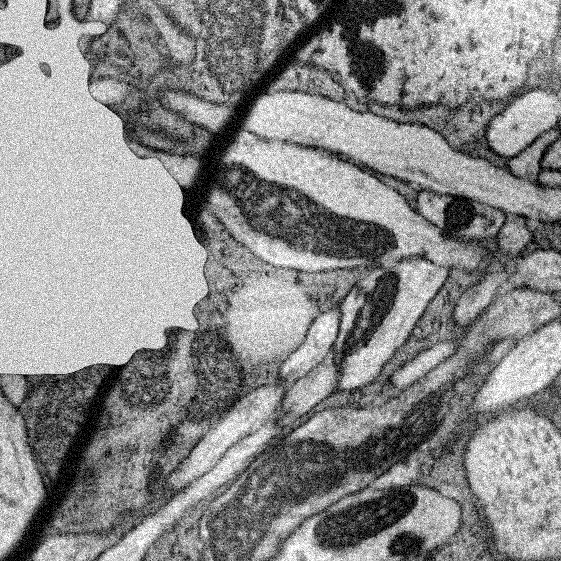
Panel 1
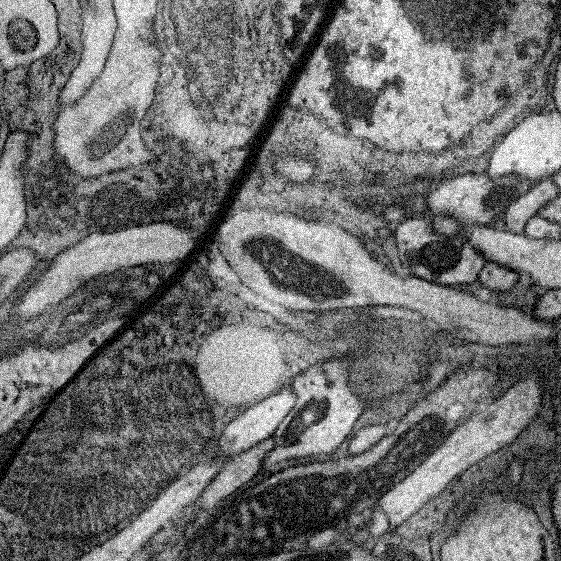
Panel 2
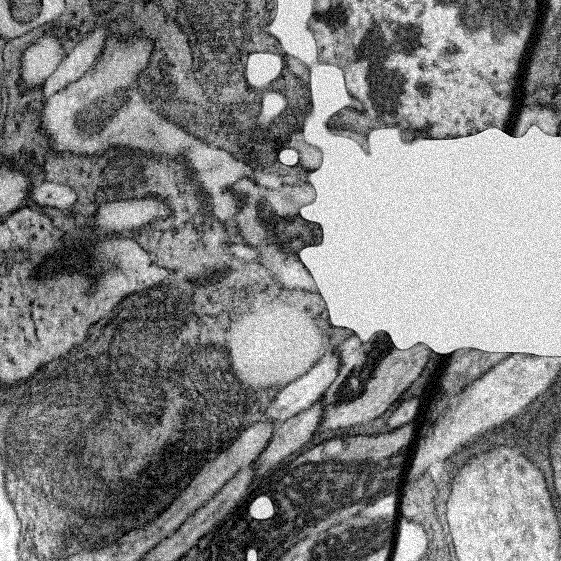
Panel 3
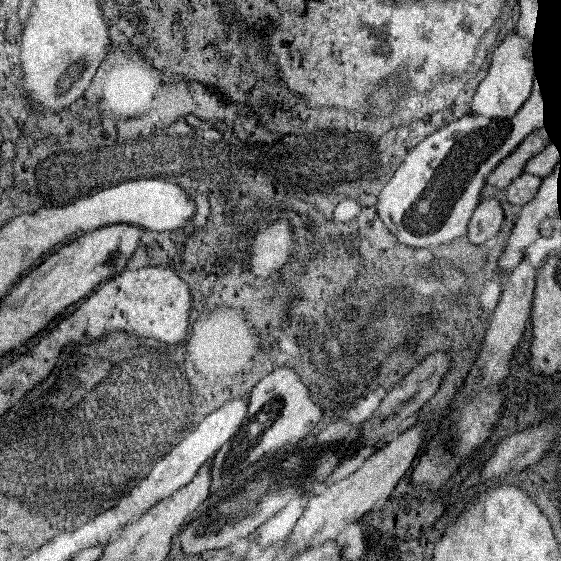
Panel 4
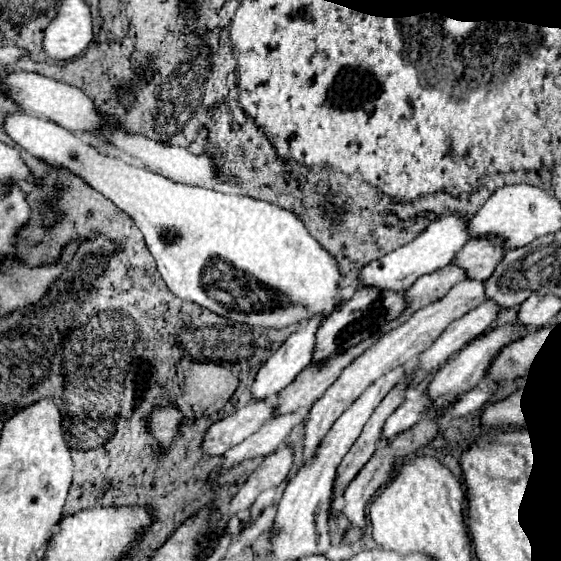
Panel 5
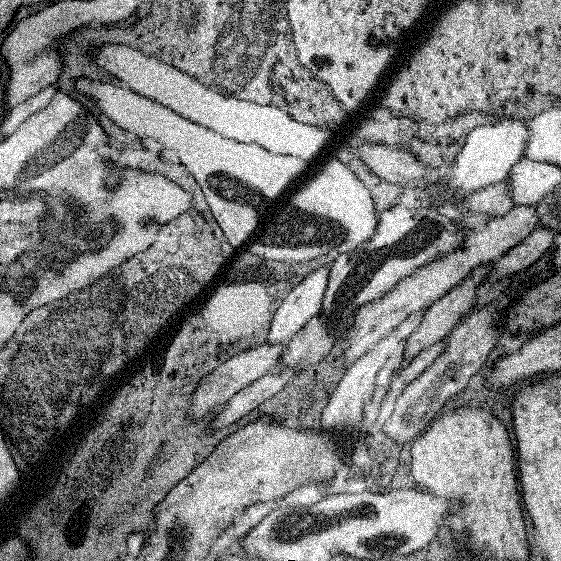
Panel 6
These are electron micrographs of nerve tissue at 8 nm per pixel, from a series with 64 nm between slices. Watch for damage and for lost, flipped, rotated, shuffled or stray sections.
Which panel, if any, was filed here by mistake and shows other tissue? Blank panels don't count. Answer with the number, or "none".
none

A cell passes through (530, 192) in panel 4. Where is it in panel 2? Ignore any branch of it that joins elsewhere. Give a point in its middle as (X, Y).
(539, 228)

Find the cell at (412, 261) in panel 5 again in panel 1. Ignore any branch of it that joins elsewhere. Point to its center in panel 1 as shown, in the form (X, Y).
(540, 110)

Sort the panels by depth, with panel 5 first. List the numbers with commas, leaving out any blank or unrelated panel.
5, 6, 1, 3, 2, 4

